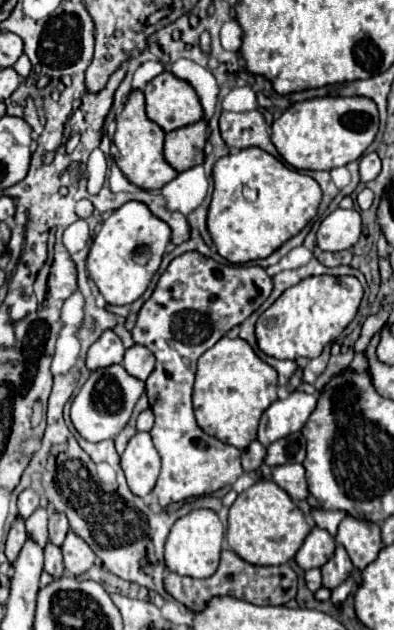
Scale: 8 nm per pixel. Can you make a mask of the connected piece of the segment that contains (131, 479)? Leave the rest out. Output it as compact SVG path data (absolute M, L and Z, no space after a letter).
M137 432L129 440L121 456L121 468L125 472L129 490L135 496L145 498L153 490L161 468L161 458L151 442L149 432Z

